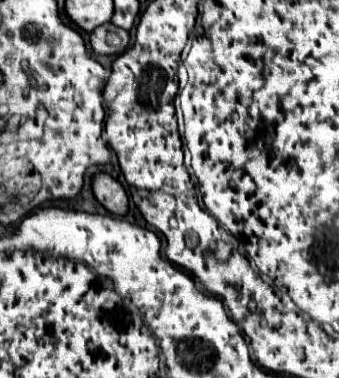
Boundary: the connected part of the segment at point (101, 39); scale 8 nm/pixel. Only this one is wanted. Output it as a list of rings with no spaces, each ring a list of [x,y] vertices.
[[[107,22],[91,32],[89,46],[95,54],[119,54],[127,50],[129,42],[131,42],[131,36],[127,30]]]

